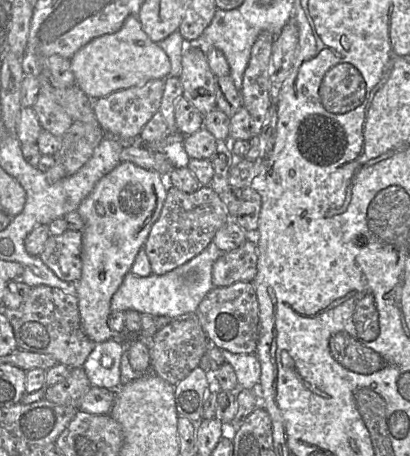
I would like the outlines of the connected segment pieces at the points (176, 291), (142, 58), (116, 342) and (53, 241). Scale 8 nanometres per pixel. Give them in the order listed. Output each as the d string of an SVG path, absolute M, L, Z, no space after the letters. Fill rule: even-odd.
M212 241L194 258L163 275L152 273L149 276L138 276L129 271L112 296L111 311L135 310L141 314L168 316L173 319L182 319L195 314L200 302L214 287L212 266L223 253Z
M137 15L128 16L117 32L97 37L84 45L70 63L75 84L92 100L150 80L165 79L171 70L167 54L143 31Z
M117 336L95 345L82 366L91 386L115 390L121 385L121 357L126 346Z
M67 229L60 235L50 235L39 255L43 262L63 281L76 281L82 274L82 231Z

